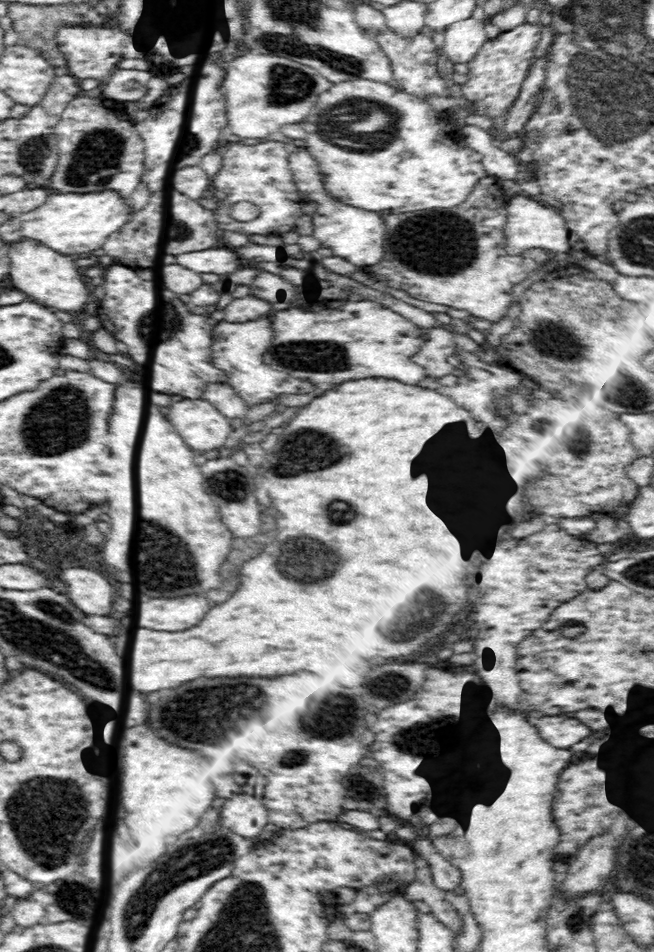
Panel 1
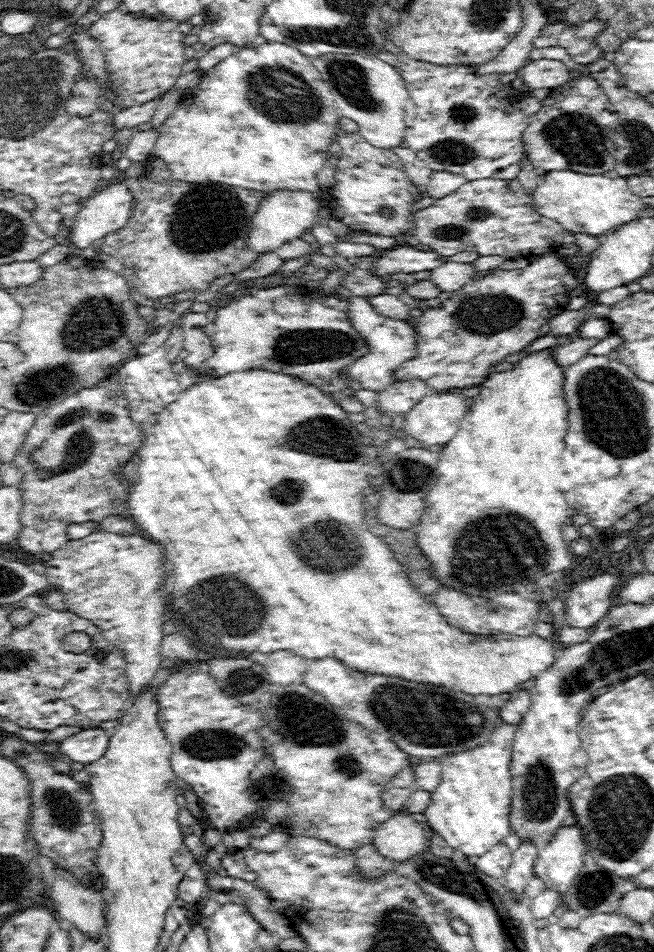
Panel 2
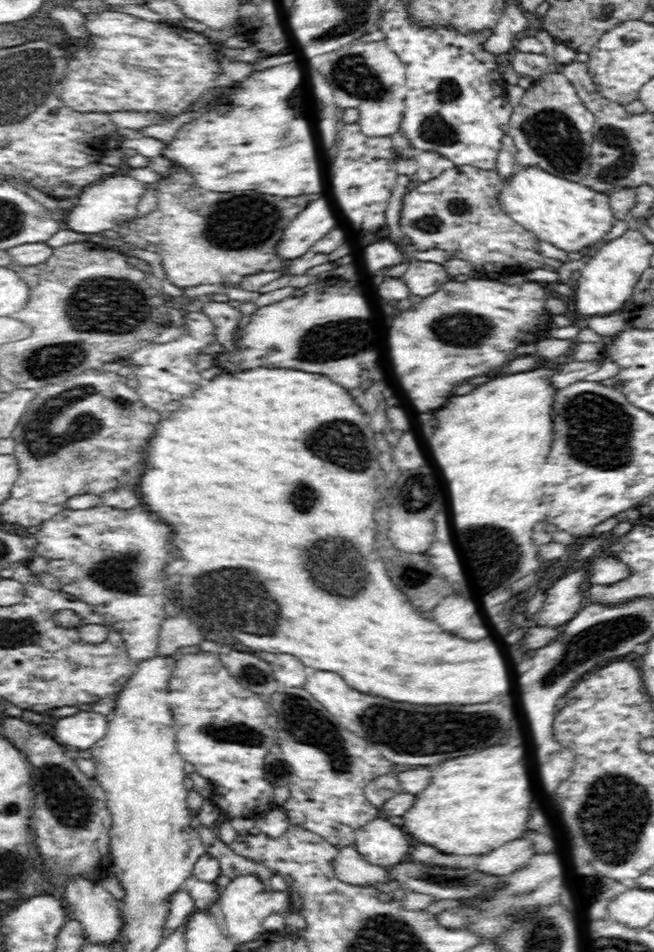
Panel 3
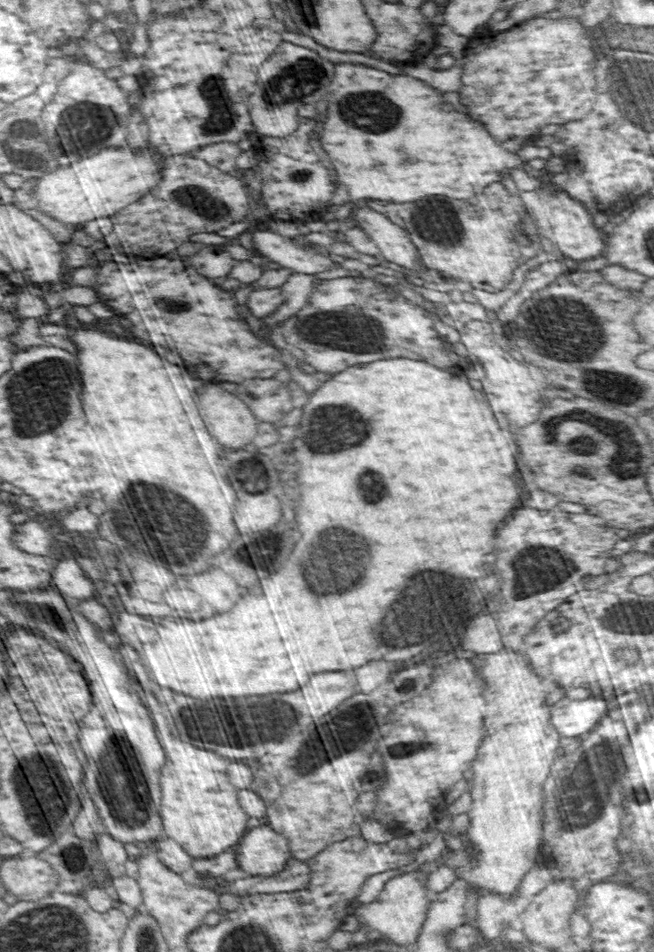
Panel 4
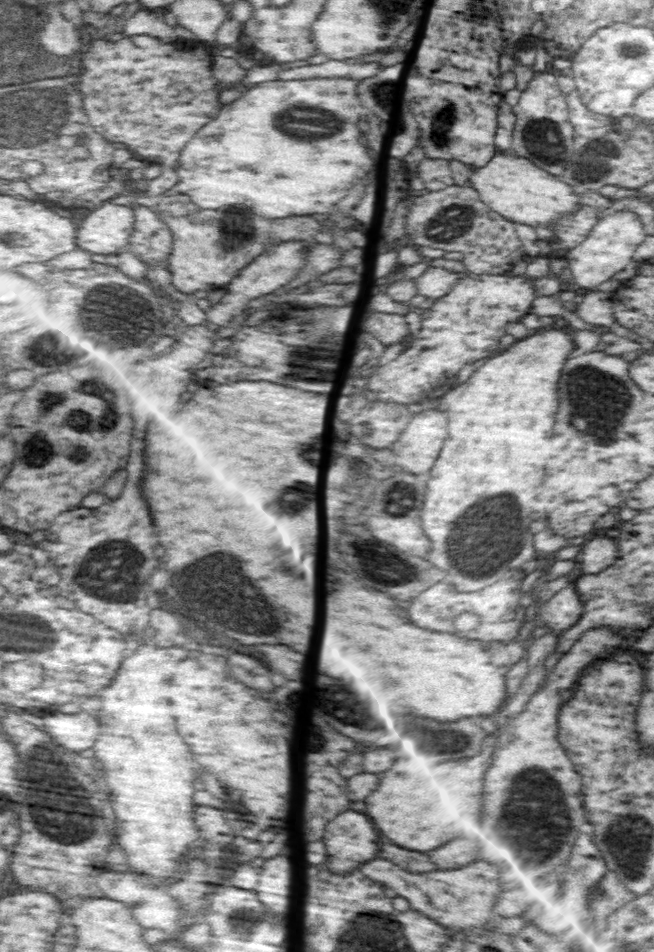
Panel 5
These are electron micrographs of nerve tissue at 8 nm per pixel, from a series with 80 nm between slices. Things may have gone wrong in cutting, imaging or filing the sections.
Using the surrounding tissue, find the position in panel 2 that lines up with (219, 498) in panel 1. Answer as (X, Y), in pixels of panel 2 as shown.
(422, 490)

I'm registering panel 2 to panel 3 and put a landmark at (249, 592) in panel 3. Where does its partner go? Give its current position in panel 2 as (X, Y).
(235, 593)

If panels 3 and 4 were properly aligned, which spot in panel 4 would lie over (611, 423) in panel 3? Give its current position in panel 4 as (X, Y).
(29, 393)

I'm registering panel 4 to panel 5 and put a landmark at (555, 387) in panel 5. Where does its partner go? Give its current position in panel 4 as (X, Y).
(80, 374)

